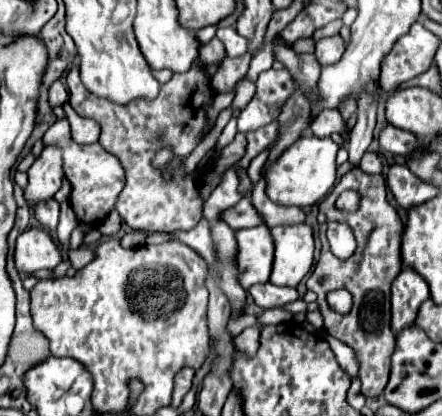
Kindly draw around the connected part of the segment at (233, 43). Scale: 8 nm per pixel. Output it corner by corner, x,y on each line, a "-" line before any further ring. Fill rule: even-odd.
232,27
218,29
216,37
224,43
228,57
238,57
238,55
246,53
246,41
244,41
244,37
240,37

